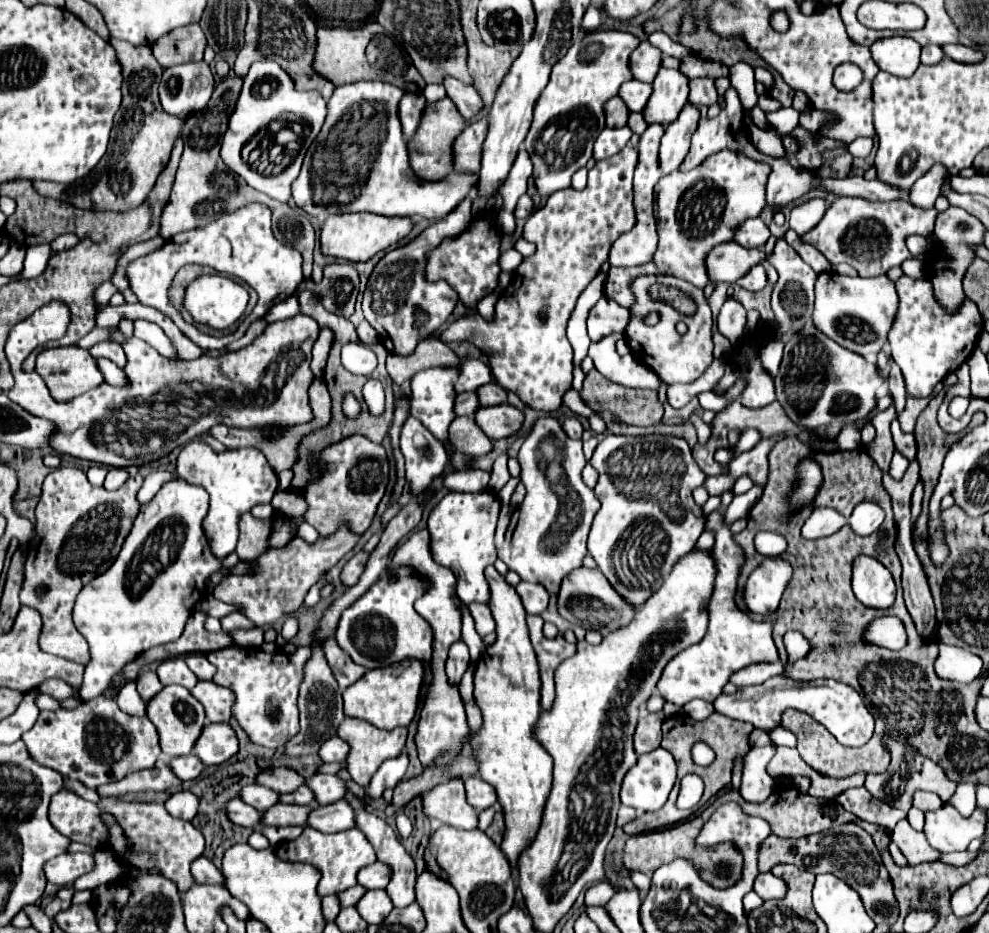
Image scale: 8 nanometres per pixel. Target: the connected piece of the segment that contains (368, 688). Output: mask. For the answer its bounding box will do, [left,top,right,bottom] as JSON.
[343,659,425,729]

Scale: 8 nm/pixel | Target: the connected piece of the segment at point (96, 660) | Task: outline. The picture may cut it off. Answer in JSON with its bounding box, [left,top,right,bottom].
[73,479,221,701]

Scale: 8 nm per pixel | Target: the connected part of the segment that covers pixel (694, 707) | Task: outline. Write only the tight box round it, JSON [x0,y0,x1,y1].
[683,699,714,721]

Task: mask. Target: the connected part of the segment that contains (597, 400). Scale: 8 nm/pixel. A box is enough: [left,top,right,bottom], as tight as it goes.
[581,369,663,425]

